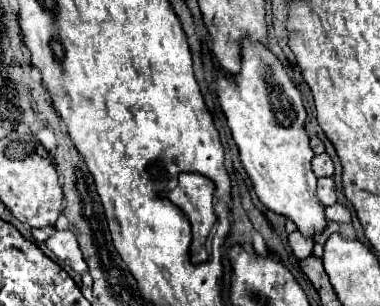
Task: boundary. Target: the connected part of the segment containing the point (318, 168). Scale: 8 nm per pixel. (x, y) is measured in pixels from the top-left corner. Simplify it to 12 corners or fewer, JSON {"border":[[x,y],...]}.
{"border":[[324,152],[314,156],[312,170],[320,176],[332,176],[334,164]]}

